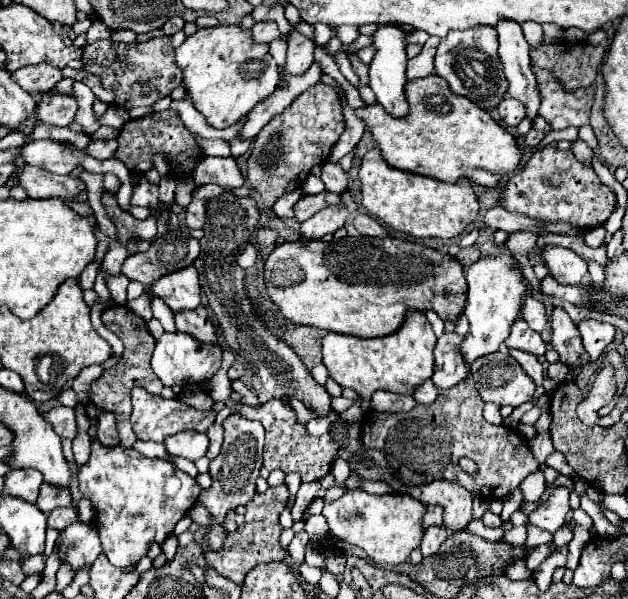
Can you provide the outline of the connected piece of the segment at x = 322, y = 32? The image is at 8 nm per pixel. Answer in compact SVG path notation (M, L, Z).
M315 24L315 41L322 46L326 45L333 38L333 30L327 24Z

